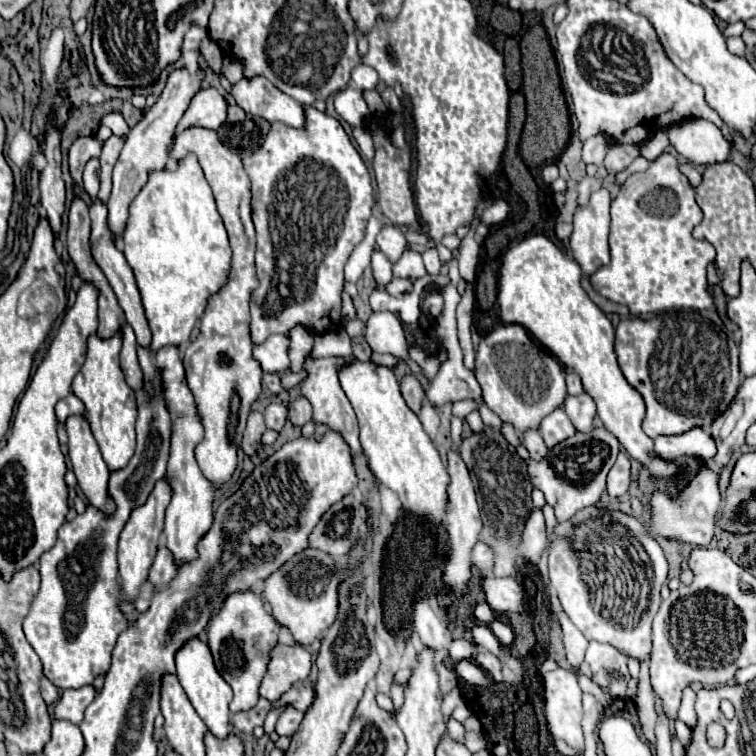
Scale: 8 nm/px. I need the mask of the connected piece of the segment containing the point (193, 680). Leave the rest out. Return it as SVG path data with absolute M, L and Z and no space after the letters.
M198 636L184 642L184 646L180 646L180 650L176 652L176 674L178 674L178 680L180 680L188 700L192 702L192 706L196 708L198 716L204 720L208 730L218 738L228 736L234 730L232 722L230 722L230 710L228 710L228 704L232 700L232 688L218 674L208 644L202 642Z

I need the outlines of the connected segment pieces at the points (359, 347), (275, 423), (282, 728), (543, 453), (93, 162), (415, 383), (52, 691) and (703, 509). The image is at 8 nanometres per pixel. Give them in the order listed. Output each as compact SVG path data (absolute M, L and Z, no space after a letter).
M364 336L352 338L352 350L354 350L354 356L358 360L370 360L370 356L372 356L372 350L370 350L370 346L368 346Z
M272 402L268 404L268 408L264 410L264 418L266 418L266 426L272 430L282 430L286 424L286 406L282 402Z
M288 706L288 708L280 714L280 718L278 718L278 722L276 722L276 732L278 732L278 736L292 736L292 734L298 730L300 722L302 722L302 712L292 710L292 706Z
M526 430L524 432L524 446L526 446L530 457L536 461L540 461L548 455L548 448L538 430Z
M90 158L86 168L84 168L84 188L86 188L90 198L98 196L98 186L100 186L98 172L100 172L100 160L98 158Z
M406 374L400 382L400 390L402 390L402 396L404 396L408 408L418 414L422 400L424 400L424 388L422 388L420 380L414 374Z
M42 678L42 698L46 700L46 704L56 704L60 700L60 694L58 694L58 688L48 680L48 678Z
M702 468L686 490L682 490L680 498L670 500L666 494L656 492L652 498L652 526L650 532L656 536L668 536L682 542L690 542L696 546L708 546L714 530L716 530L716 512L720 508L720 492L718 492L718 474L710 468Z

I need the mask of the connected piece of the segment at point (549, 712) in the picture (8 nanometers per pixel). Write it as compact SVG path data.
M556 668L552 672L542 674L544 684L544 718L552 736L562 738L574 748L584 748L584 734L580 726L582 718L582 690L578 686L578 678L564 668Z

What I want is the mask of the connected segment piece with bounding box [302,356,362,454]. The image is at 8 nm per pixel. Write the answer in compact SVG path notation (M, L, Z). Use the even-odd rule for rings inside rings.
M308 356L304 368L308 370L308 378L302 382L302 394L308 398L308 402L314 408L314 420L328 424L330 430L342 434L342 438L348 442L348 446L352 450L356 450L358 454L362 454L360 442L358 442L358 422L356 422L356 414L348 402L348 398L344 396L340 382L338 382L338 366L348 362L350 358L322 358L322 360L312 360Z

